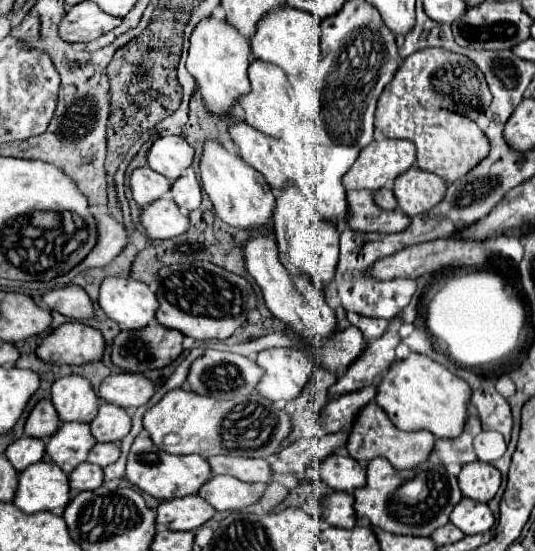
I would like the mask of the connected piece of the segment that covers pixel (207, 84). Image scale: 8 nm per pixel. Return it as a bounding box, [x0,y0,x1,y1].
[187,16,251,116]

